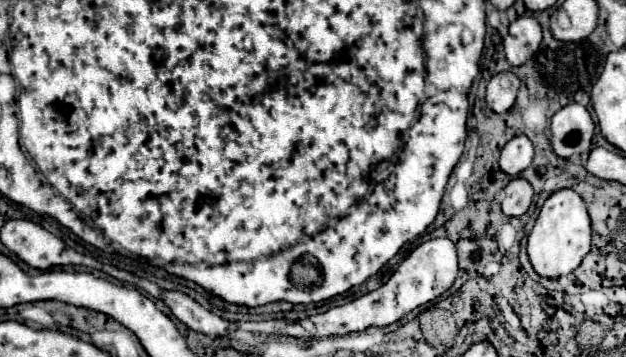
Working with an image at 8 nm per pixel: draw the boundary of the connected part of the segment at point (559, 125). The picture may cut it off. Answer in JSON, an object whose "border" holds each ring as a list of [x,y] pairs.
{"border":[[[568,103],[552,117],[552,149],[558,157],[570,159],[590,151],[594,121],[580,103]]]}

